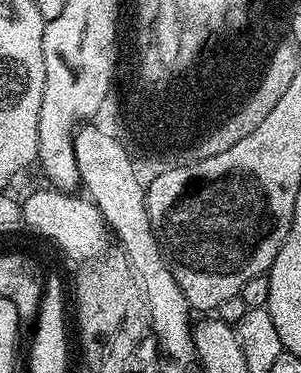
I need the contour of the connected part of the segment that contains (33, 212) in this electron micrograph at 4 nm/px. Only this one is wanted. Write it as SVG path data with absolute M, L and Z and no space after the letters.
M47 189L32 191L22 199L22 223L30 230L37 231L44 239L49 239L60 251L65 251L72 259L96 261L105 254L104 246L110 243L110 230L96 204L79 194Z

